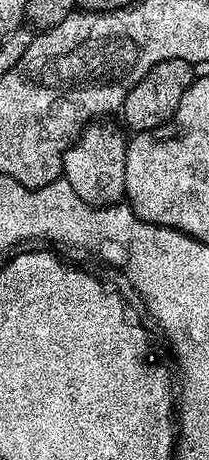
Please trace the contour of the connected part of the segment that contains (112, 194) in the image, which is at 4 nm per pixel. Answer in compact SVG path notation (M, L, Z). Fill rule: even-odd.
M93 123L80 134L79 139L64 153L63 180L78 191L78 199L87 205L103 207L118 205L125 200L126 137L108 123Z

